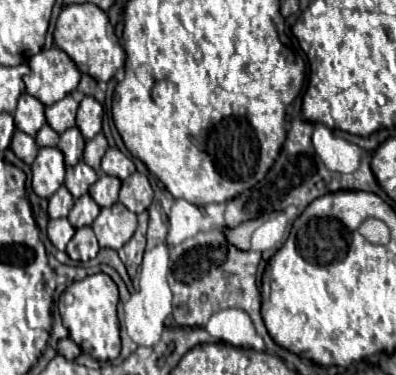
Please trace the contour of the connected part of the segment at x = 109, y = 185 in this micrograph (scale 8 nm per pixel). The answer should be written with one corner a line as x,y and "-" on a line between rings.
101,173
97,183
89,189
89,195
95,199
99,207
111,207
113,203
117,203
119,187
121,187
121,179

